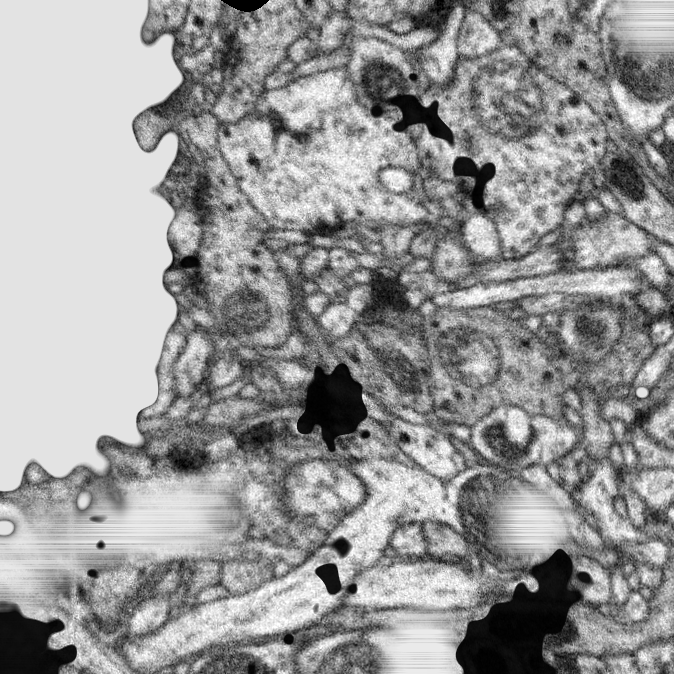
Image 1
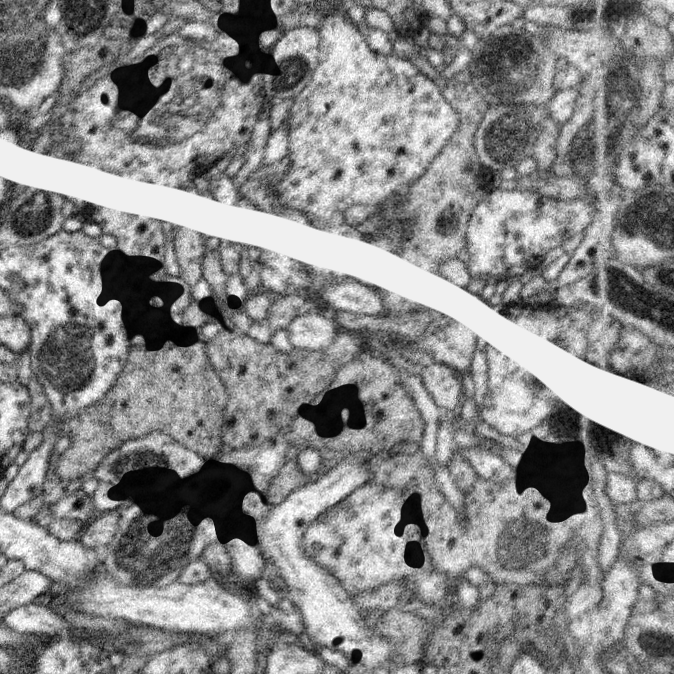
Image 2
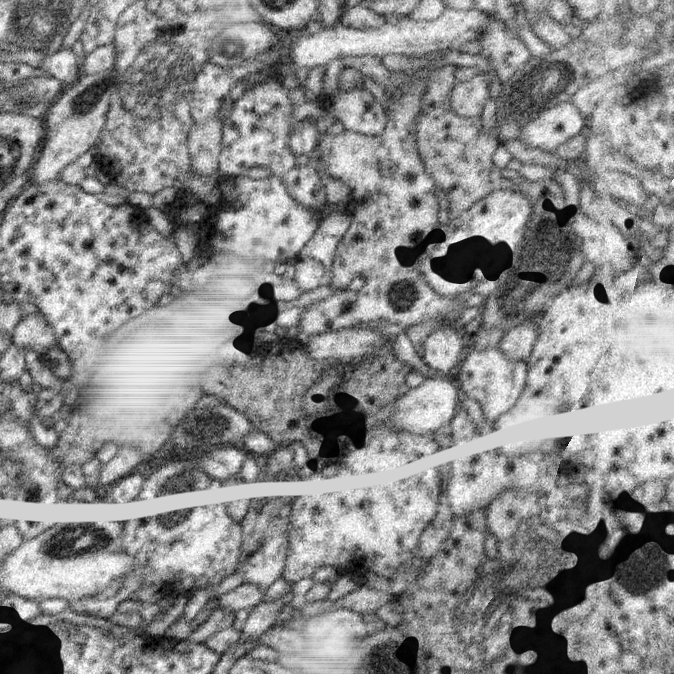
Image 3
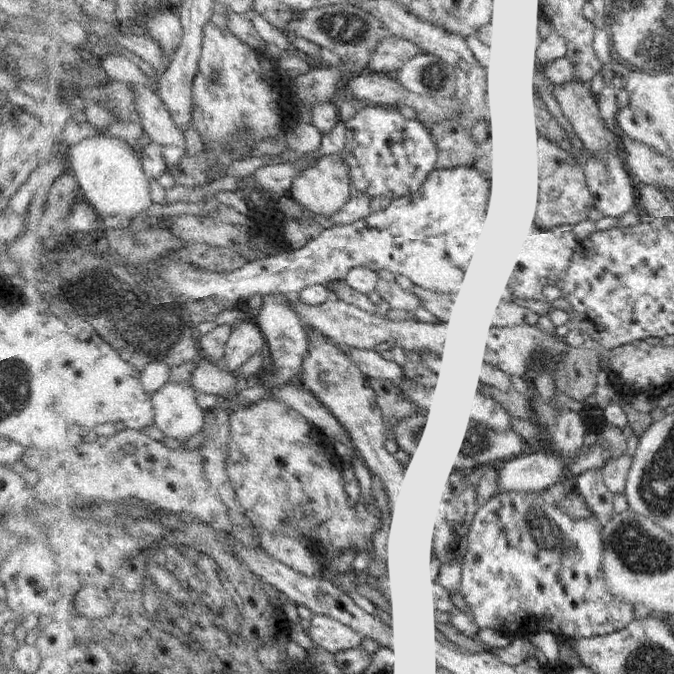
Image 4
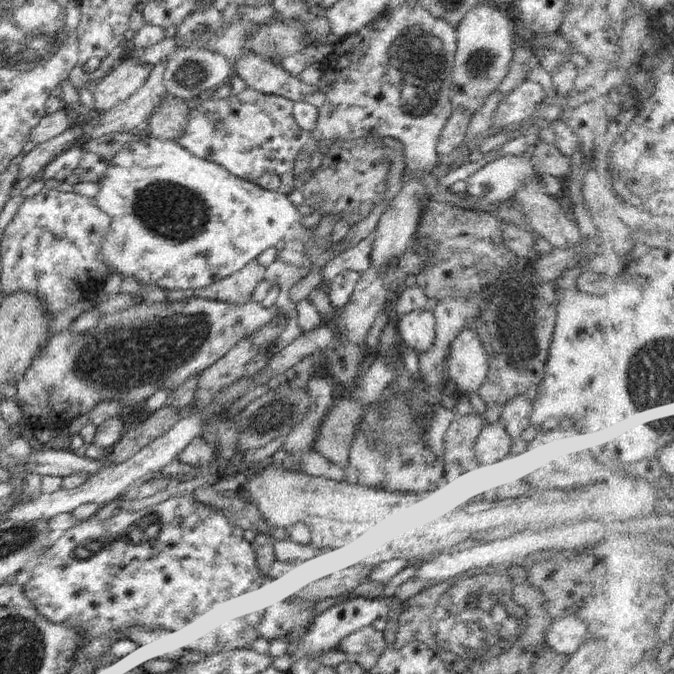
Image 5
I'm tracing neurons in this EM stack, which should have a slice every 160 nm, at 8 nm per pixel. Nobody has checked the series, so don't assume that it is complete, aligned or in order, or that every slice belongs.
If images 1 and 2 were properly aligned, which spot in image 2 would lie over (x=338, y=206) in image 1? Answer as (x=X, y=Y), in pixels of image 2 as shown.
(x=331, y=183)

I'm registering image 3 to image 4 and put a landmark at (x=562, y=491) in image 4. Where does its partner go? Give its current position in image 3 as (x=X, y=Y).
(x=133, y=477)

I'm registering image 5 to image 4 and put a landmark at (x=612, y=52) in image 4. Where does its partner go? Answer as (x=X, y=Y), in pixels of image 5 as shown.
(x=61, y=50)

